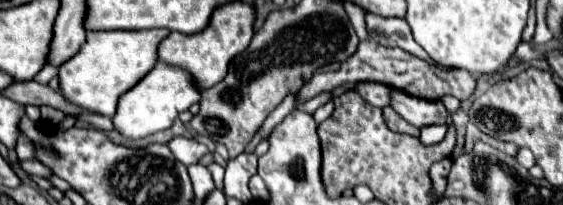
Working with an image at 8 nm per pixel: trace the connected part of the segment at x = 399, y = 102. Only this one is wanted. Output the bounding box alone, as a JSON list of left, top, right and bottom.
[389,88,447,128]

